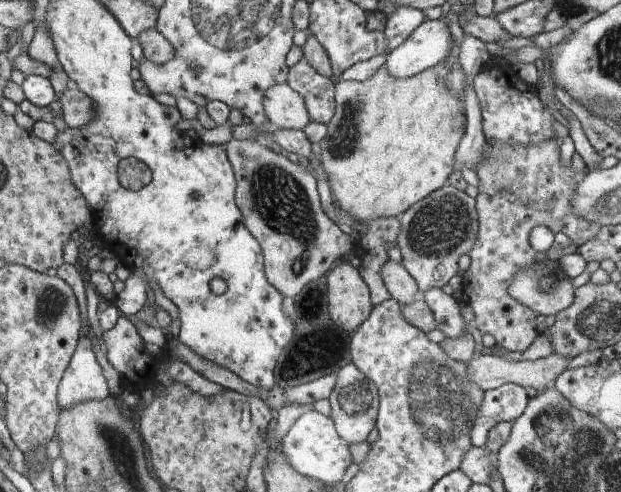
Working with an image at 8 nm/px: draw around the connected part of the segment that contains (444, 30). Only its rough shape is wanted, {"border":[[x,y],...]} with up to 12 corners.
{"border":[[448,18],[424,21],[386,57],[410,78],[454,49]]}

